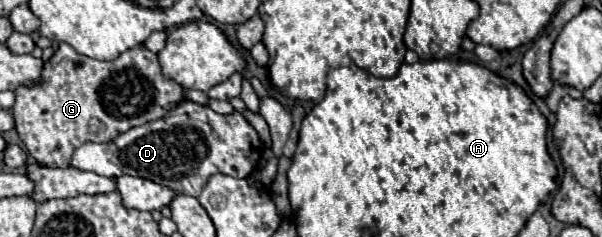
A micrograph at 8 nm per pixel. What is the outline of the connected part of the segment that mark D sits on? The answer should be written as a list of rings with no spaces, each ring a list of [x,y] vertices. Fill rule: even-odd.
[[[183,101],[165,117],[133,127],[109,143],[83,143],[75,149],[71,167],[93,171],[103,177],[135,175],[165,185],[177,193],[197,197],[215,173],[237,179],[249,177],[259,165],[261,155],[263,143],[243,113],[233,111],[229,115],[219,115],[207,105]]]

